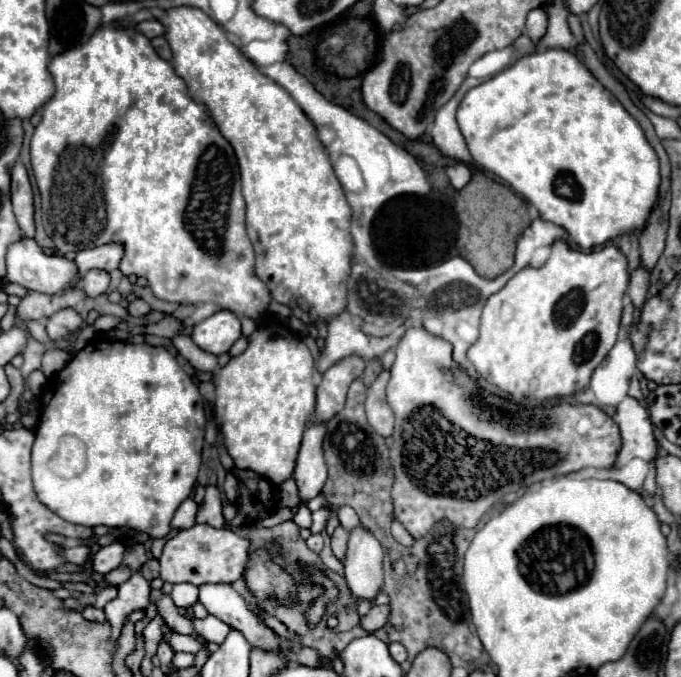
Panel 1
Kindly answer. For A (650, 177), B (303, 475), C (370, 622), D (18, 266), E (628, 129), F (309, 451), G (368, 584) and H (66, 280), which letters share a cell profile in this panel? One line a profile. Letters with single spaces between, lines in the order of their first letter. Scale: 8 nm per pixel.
A E
B F
C
D H
G

